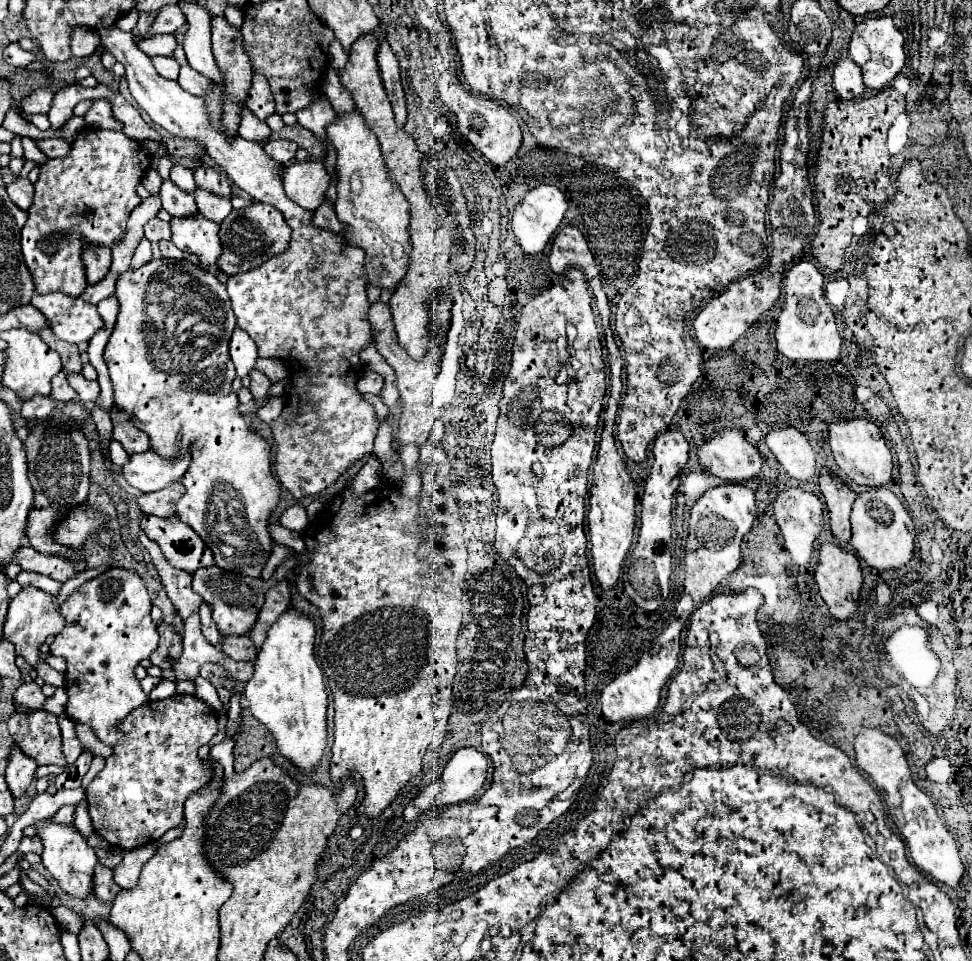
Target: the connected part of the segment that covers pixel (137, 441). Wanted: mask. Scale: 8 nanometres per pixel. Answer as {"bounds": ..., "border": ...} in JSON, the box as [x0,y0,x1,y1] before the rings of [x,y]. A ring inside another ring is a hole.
{"bounds":[110,412,152,454],"border":[[[110,412],[110,416],[114,420],[114,440],[118,440],[128,454],[152,450],[150,440],[144,432],[132,428],[132,424],[128,424],[128,420],[124,420],[124,416],[116,416],[116,412]]]}

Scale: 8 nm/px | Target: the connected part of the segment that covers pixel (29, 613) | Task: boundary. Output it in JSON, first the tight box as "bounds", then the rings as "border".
{"bounds":[2,586,66,686],"border":[[[28,586],[24,588],[18,596],[14,596],[10,600],[10,606],[8,606],[8,614],[6,614],[6,620],[4,620],[4,628],[2,628],[2,638],[12,642],[14,648],[16,648],[16,654],[18,656],[24,656],[26,662],[32,666],[32,668],[40,668],[40,676],[44,678],[44,682],[52,684],[52,686],[64,686],[66,680],[64,680],[64,674],[52,670],[44,660],[38,658],[38,646],[48,638],[48,636],[54,636],[60,632],[60,628],[64,626],[64,618],[60,616],[60,612],[54,608],[52,604],[52,596],[34,588],[34,586]]]}

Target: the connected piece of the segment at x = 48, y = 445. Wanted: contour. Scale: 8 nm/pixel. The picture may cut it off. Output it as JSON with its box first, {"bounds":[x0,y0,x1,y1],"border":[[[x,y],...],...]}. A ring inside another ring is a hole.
{"bounds":[24,410,90,562],"border":[[[56,410],[54,416],[46,418],[46,424],[34,424],[30,428],[30,436],[24,442],[26,458],[28,458],[28,478],[34,488],[34,504],[28,516],[28,542],[40,554],[60,556],[72,562],[80,560],[80,554],[68,546],[54,542],[56,526],[70,514],[72,508],[86,504],[88,486],[90,486],[90,448],[88,440],[80,426],[62,418]]]}

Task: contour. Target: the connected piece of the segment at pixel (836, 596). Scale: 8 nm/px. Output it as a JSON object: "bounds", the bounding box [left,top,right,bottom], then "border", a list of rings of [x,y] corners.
{"bounds":[814,542,862,620],"border":[[[822,542],[820,544],[820,556],[818,556],[818,566],[814,570],[814,580],[818,586],[818,592],[822,596],[822,600],[828,604],[830,614],[838,620],[848,620],[856,608],[858,608],[858,598],[860,598],[860,588],[862,588],[862,570],[858,564],[858,558],[832,544],[832,542]]]}

